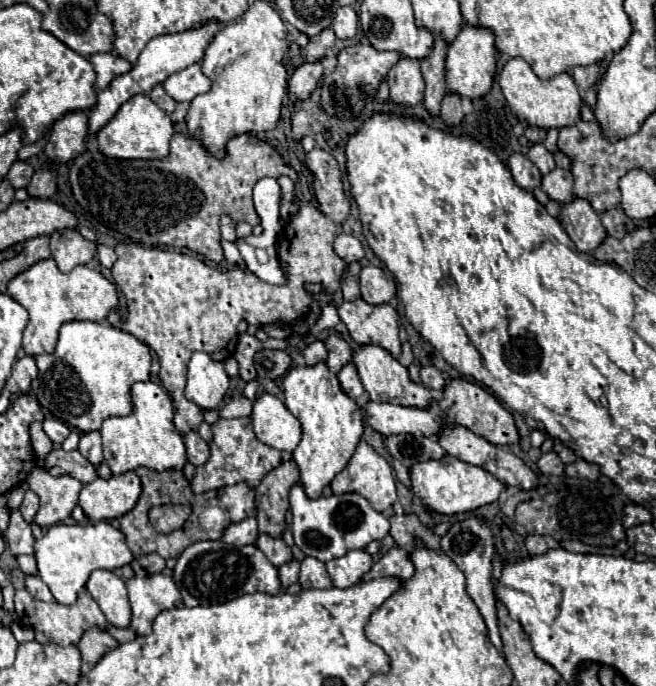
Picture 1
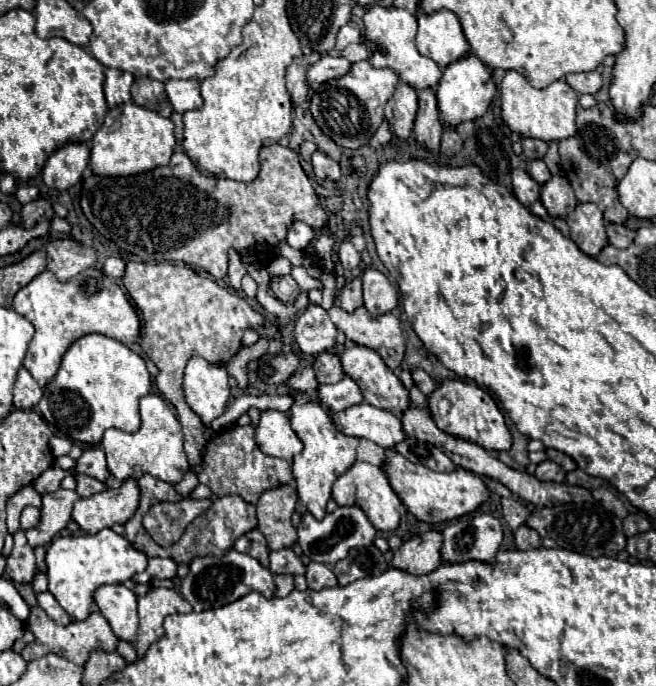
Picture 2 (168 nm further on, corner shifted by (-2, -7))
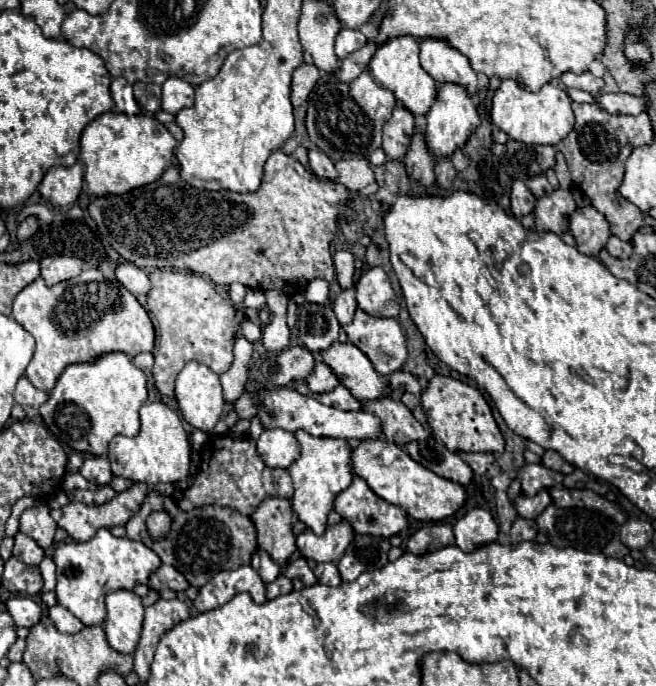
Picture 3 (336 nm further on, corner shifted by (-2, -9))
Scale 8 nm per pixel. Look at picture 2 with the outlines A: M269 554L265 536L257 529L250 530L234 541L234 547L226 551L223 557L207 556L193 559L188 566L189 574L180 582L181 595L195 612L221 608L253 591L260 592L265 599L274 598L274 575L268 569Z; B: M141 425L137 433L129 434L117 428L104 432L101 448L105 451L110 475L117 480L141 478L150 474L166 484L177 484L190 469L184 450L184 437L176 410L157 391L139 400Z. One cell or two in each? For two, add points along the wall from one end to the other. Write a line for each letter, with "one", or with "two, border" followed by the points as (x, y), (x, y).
A: two, border (233, 549), (251, 555), (267, 568)
B: one

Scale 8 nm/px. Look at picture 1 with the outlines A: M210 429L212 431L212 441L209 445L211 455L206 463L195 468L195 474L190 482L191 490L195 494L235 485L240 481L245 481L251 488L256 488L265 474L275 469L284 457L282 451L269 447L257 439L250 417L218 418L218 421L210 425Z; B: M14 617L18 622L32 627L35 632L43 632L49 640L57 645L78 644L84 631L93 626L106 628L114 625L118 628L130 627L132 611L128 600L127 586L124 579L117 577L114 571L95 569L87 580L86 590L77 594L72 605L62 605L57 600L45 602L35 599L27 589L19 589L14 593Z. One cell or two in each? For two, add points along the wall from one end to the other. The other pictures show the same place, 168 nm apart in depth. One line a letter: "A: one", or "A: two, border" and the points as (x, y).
A: one
B: two, border (86, 589), (104, 616), (107, 624)

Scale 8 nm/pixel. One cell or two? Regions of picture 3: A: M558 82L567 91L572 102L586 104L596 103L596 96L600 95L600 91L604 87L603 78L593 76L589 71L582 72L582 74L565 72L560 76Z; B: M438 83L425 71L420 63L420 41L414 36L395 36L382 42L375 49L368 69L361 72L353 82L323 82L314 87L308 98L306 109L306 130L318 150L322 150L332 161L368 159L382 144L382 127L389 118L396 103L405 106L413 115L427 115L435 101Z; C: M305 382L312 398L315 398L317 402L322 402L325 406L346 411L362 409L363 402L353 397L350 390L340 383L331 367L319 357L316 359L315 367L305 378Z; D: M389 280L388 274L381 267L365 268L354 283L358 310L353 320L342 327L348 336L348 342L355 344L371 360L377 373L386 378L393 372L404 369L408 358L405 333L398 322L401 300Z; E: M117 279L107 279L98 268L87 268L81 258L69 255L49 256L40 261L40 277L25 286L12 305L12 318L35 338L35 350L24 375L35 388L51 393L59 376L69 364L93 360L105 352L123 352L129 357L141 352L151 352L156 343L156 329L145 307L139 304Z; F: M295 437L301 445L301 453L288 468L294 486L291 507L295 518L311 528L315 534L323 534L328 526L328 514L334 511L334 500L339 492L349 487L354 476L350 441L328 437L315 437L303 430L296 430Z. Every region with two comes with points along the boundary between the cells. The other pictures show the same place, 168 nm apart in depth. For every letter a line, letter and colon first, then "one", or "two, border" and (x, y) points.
A: two, border (564, 87), (583, 89), (595, 97)
B: two, border (369, 69), (371, 76), (380, 85), (386, 87), (397, 101)
C: two, border (339, 384), (323, 393), (310, 393)
D: two, border (358, 309), (360, 308), (377, 317), (395, 317), (397, 319)
E: two, border (86, 268), (74, 277), (58, 281), (52, 285), (48, 285), (39, 277)
F: one

